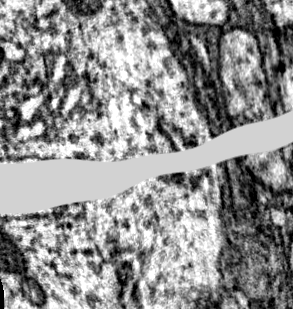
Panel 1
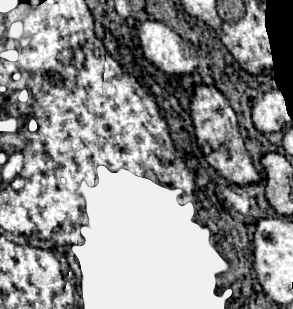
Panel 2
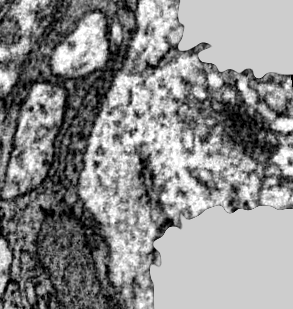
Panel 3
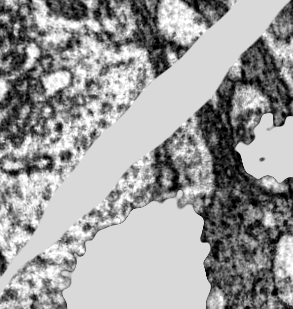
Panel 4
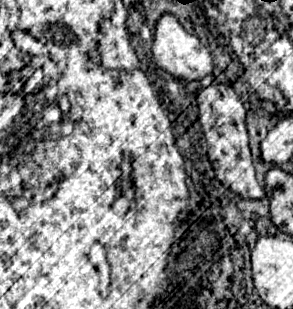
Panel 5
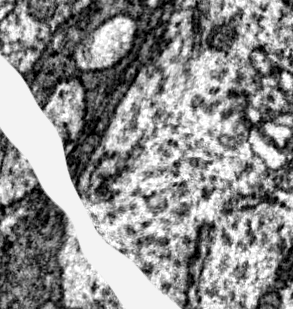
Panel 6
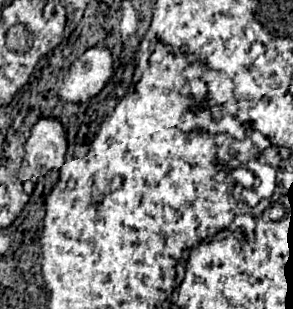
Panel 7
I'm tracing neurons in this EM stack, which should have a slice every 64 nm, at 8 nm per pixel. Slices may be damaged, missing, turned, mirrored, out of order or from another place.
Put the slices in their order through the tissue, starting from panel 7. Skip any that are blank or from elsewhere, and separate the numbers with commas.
7, 2, 6, 1, 4, 5, 3

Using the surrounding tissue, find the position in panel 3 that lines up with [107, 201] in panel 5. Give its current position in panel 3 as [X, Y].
[155, 202]

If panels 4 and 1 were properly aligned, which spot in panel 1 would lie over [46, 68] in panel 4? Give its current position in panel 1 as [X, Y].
[68, 69]

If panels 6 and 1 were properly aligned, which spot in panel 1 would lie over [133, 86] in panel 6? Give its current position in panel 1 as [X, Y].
[172, 51]

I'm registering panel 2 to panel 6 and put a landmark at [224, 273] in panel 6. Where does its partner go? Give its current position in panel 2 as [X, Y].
[49, 305]

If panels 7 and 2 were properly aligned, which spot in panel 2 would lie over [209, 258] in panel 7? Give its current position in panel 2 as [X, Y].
[30, 264]

